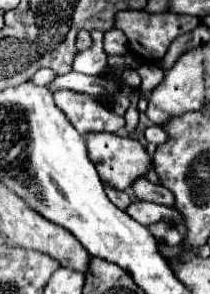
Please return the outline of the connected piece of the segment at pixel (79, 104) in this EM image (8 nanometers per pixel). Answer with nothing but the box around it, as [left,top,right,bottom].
[53,90,125,136]

